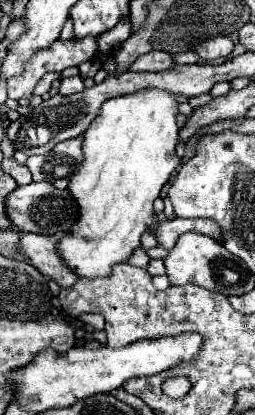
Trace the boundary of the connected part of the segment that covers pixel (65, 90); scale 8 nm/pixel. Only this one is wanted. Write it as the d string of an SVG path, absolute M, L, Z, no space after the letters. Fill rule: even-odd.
M74 76L74 78L62 78L60 80L60 94L62 96L70 96L70 94L76 94L84 90L84 82L80 76Z

